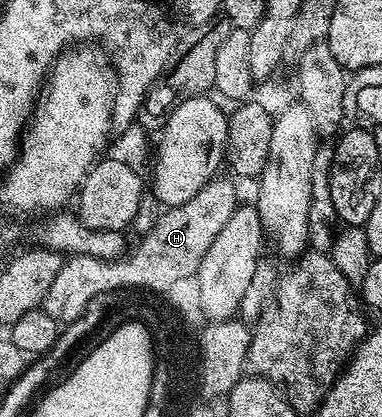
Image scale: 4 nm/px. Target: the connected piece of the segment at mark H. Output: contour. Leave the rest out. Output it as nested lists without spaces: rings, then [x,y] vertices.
[[[215,177],[208,181],[208,185],[204,185],[204,189],[200,189],[200,193],[196,193],[196,197],[192,197],[192,201],[184,201],[184,205],[176,205],[175,207],[163,210],[162,216],[160,217],[160,221],[156,221],[156,225],[152,225],[152,229],[149,231],[147,235],[141,236],[137,241],[138,244],[133,244],[132,250],[125,257],[121,259],[97,259],[96,257],[92,257],[91,255],[71,255],[69,258],[65,260],[62,264],[62,268],[60,269],[60,274],[56,277],[56,281],[52,281],[52,286],[49,287],[48,293],[46,294],[46,302],[44,304],[44,309],[50,316],[57,321],[59,325],[67,325],[70,322],[76,321],[78,317],[80,317],[85,312],[85,307],[88,305],[89,301],[92,300],[92,297],[99,296],[100,293],[108,293],[109,291],[116,291],[122,288],[125,289],[141,289],[146,293],[157,293],[156,291],[160,291],[160,293],[166,293],[169,287],[177,280],[183,279],[183,277],[192,277],[197,273],[197,267],[202,262],[205,253],[208,252],[208,247],[212,245],[212,241],[215,241],[216,235],[220,233],[220,229],[223,229],[224,225],[227,224],[228,219],[232,217],[233,211],[239,206],[240,198],[238,198],[238,191],[234,188],[235,180],[233,178],[230,179],[222,179],[223,177]]]

